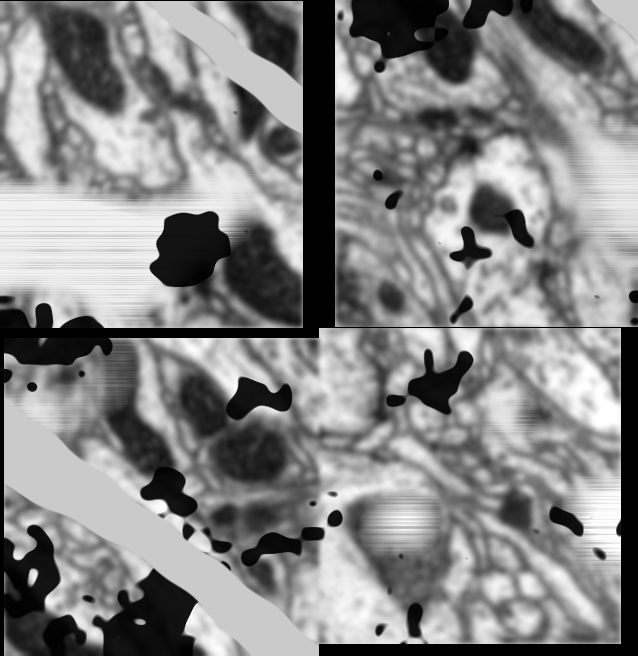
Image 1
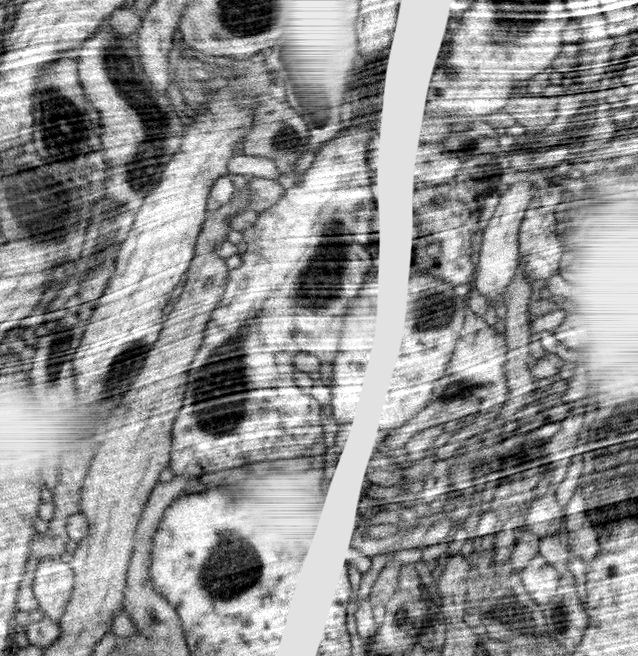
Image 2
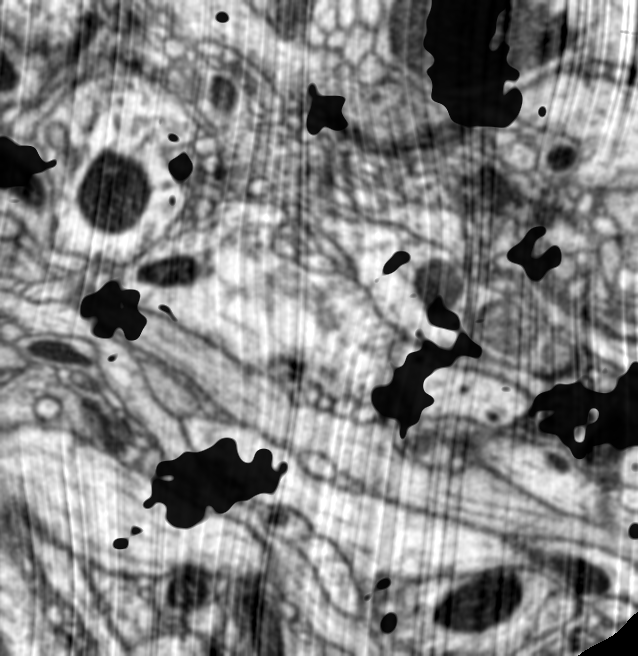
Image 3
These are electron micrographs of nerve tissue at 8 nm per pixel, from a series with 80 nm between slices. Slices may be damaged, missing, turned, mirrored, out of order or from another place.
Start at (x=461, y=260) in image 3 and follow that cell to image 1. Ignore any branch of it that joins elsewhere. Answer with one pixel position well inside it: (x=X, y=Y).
(x=509, y=400)

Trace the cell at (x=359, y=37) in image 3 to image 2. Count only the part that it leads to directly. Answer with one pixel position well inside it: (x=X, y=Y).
(x=542, y=516)

